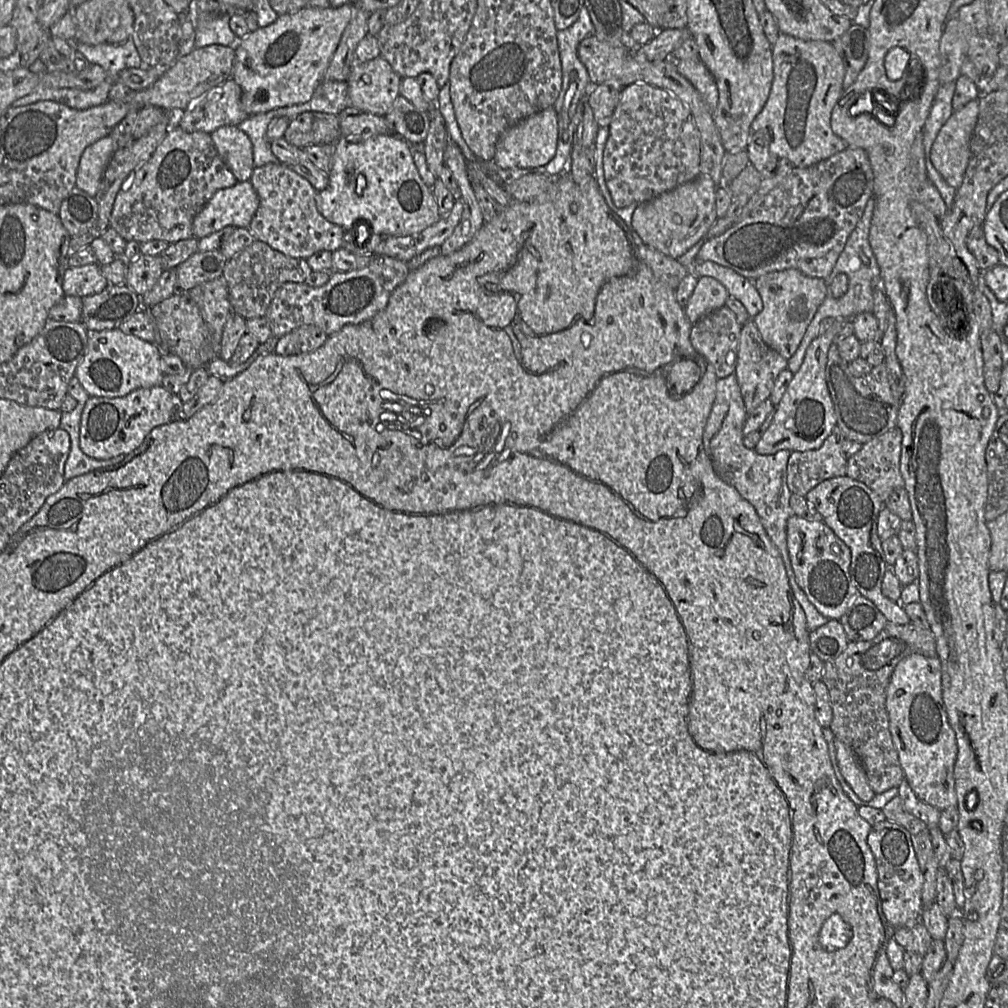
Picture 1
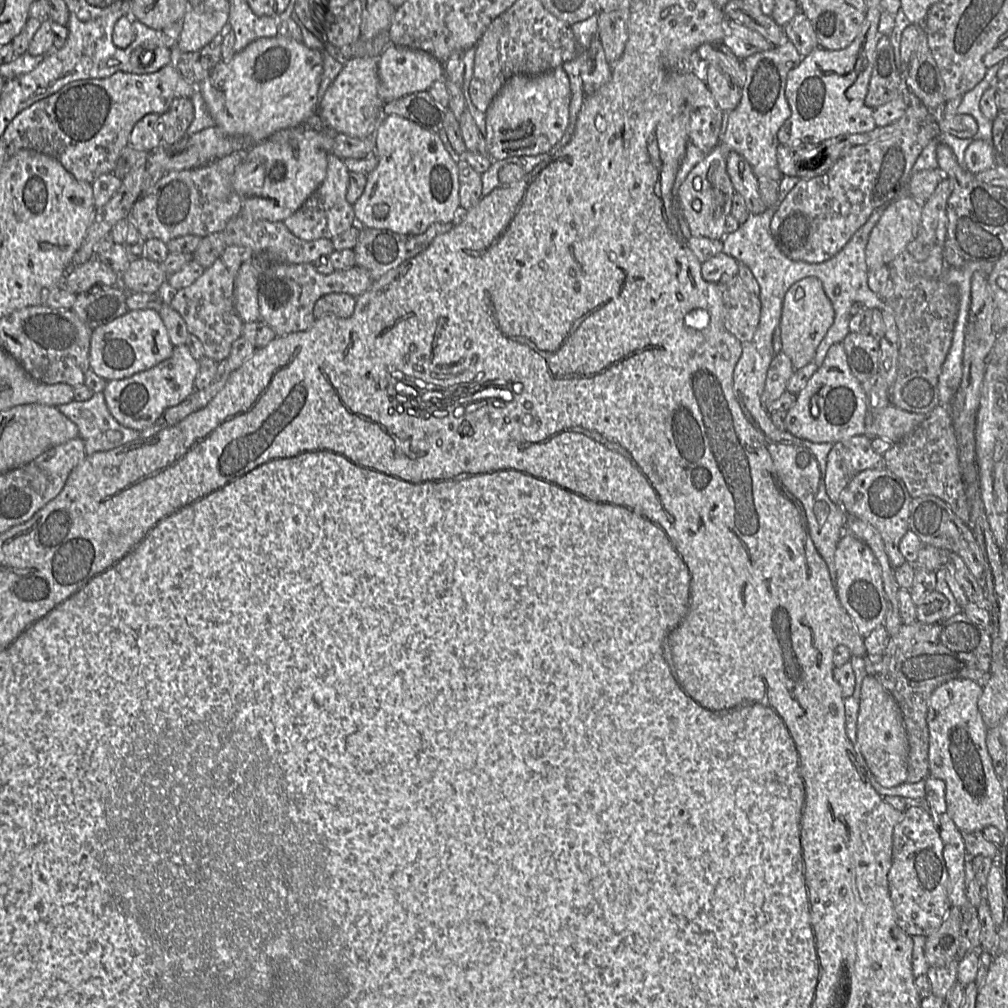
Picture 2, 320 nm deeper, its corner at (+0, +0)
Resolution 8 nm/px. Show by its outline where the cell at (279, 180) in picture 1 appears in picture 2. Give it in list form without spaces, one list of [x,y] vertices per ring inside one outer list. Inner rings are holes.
[[[333,154],[328,156],[327,163],[326,176],[320,186],[298,210],[283,221],[293,235],[304,241],[321,238],[332,240],[351,226],[356,225],[353,206],[346,200],[350,171],[346,167],[344,160]]]

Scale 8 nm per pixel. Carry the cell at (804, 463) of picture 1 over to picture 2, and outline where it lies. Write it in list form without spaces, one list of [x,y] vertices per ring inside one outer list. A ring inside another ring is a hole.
[[[866,435],[833,444],[827,456],[825,487],[828,497],[840,504],[840,494],[861,471],[883,467],[883,456],[874,451]]]

